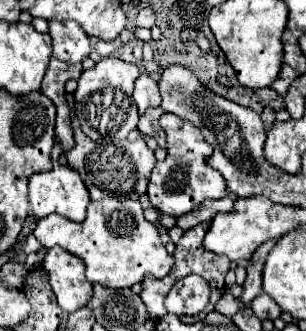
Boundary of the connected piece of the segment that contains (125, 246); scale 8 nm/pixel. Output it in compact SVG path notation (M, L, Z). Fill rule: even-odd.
M105 198L91 202L83 222L71 222L63 216L49 214L37 222L35 238L45 248L61 246L81 258L87 266L87 280L107 288L129 288L141 282L143 276L163 278L173 266L173 256L169 256L161 244L155 224L143 218L139 200Z

